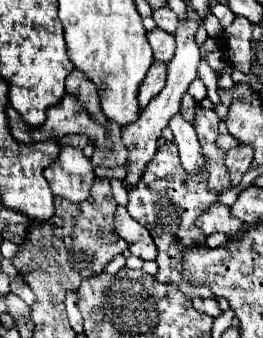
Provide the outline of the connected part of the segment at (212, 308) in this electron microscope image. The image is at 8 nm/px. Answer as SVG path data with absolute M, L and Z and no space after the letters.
M196 297L196 299L192 299L192 303L194 303L194 307L198 311L202 311L202 313L206 313L210 317L220 317L222 315L222 309L220 309L216 299L198 299Z

